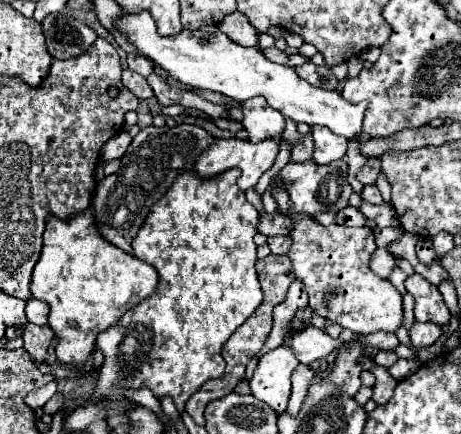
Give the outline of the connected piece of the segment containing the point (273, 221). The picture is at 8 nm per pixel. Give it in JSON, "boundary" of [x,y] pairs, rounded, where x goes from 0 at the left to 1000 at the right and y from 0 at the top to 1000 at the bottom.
{"boundary":[[[599,486],[590,495],[564,491],[564,509],[560,509],[560,523],[555,528],[560,528],[560,537],[568,537],[577,546],[625,541],[638,528],[638,509],[625,495],[607,491],[607,486]]]}

